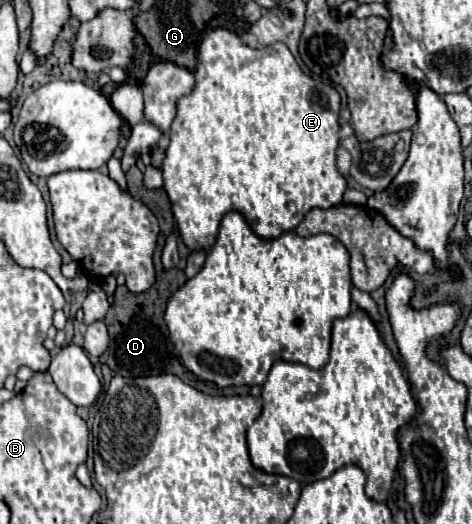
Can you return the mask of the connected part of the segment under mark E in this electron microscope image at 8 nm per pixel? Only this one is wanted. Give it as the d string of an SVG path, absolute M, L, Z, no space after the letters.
M212 28L210 32L206 32L206 36L200 42L198 66L196 66L194 78L196 78L196 84L194 84L192 92L178 98L178 102L176 102L178 112L176 112L176 118L170 128L170 144L166 148L166 158L164 158L164 166L161 168L162 176L164 176L162 188L172 202L172 212L178 233L190 250L210 248L216 242L218 224L220 224L222 216L230 210L238 210L260 238L270 240L270 238L278 238L284 232L294 230L312 208L330 208L330 206L336 206L342 202L342 196L346 190L346 180L336 168L336 148L338 148L338 130L340 130L340 124L338 124L340 94L336 92L334 86L318 82L318 80L310 78L308 74L304 74L286 44L276 42L276 44L270 44L264 48L250 48L242 42L242 38L238 34L234 34L226 28Z

